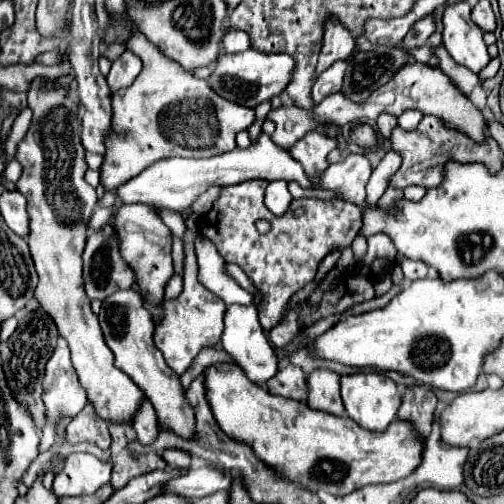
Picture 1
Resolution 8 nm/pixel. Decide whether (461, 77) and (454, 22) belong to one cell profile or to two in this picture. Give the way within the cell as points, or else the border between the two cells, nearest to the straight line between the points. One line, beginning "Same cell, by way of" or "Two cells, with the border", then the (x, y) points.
Two cells, with the border (442, 44), (444, 44), (445, 50), (448, 50), (448, 53), (452, 56), (453, 62), (467, 67), (472, 73), (479, 74)

